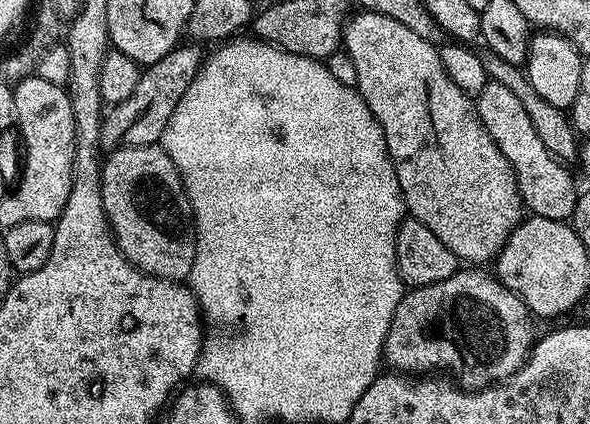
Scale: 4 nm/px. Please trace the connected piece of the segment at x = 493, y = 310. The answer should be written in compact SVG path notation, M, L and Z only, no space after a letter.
M461 268L439 284L427 284L402 293L399 308L385 337L384 361L397 372L441 372L446 366L467 390L508 380L525 359L535 341L529 323L531 311L485 268Z

